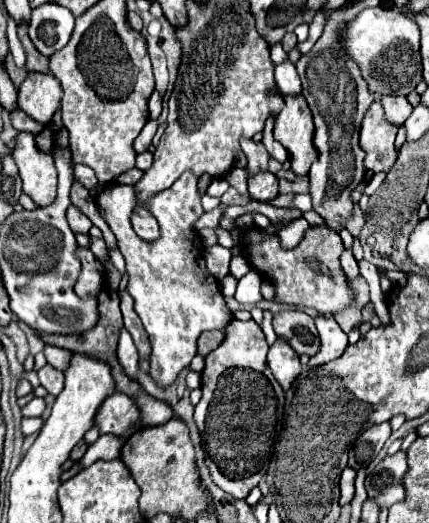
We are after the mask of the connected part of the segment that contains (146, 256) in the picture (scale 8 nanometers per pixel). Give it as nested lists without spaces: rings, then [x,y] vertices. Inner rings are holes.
[[[184,172],[182,178],[168,190],[148,198],[146,208],[160,224],[160,240],[144,242],[130,226],[130,214],[138,202],[138,194],[130,184],[110,182],[94,198],[98,212],[114,232],[118,248],[126,260],[128,294],[134,298],[134,310],[140,316],[152,344],[150,376],[168,386],[178,372],[186,368],[196,356],[196,340],[206,330],[222,330],[232,320],[232,312],[220,292],[218,280],[206,270],[202,258],[202,240],[194,228],[196,220],[204,214],[200,194],[196,188],[198,178]]]

